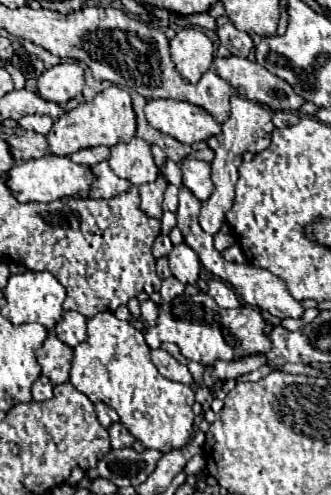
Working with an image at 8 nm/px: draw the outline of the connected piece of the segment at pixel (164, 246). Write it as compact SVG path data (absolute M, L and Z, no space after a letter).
M160 234L156 240L154 240L154 246L152 246L152 254L154 258L160 258L160 256L168 256L168 252L172 250L172 242L166 234Z

